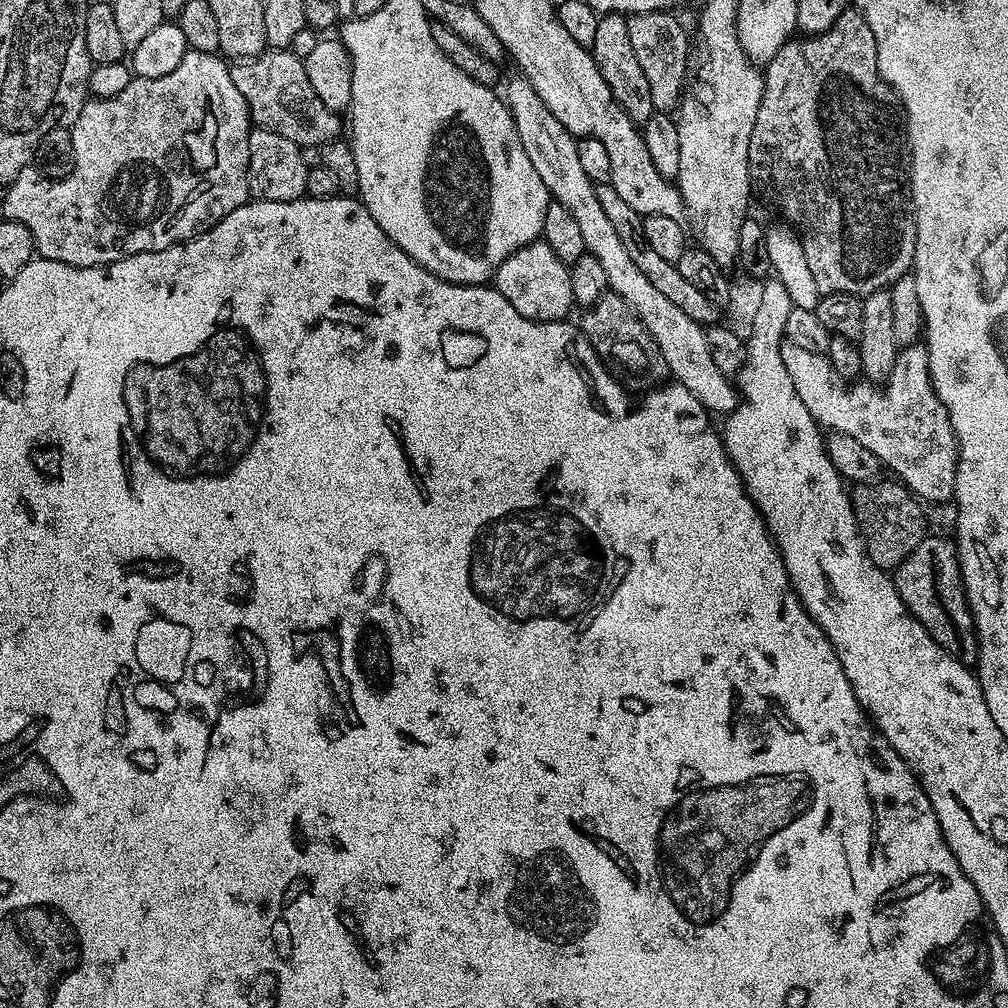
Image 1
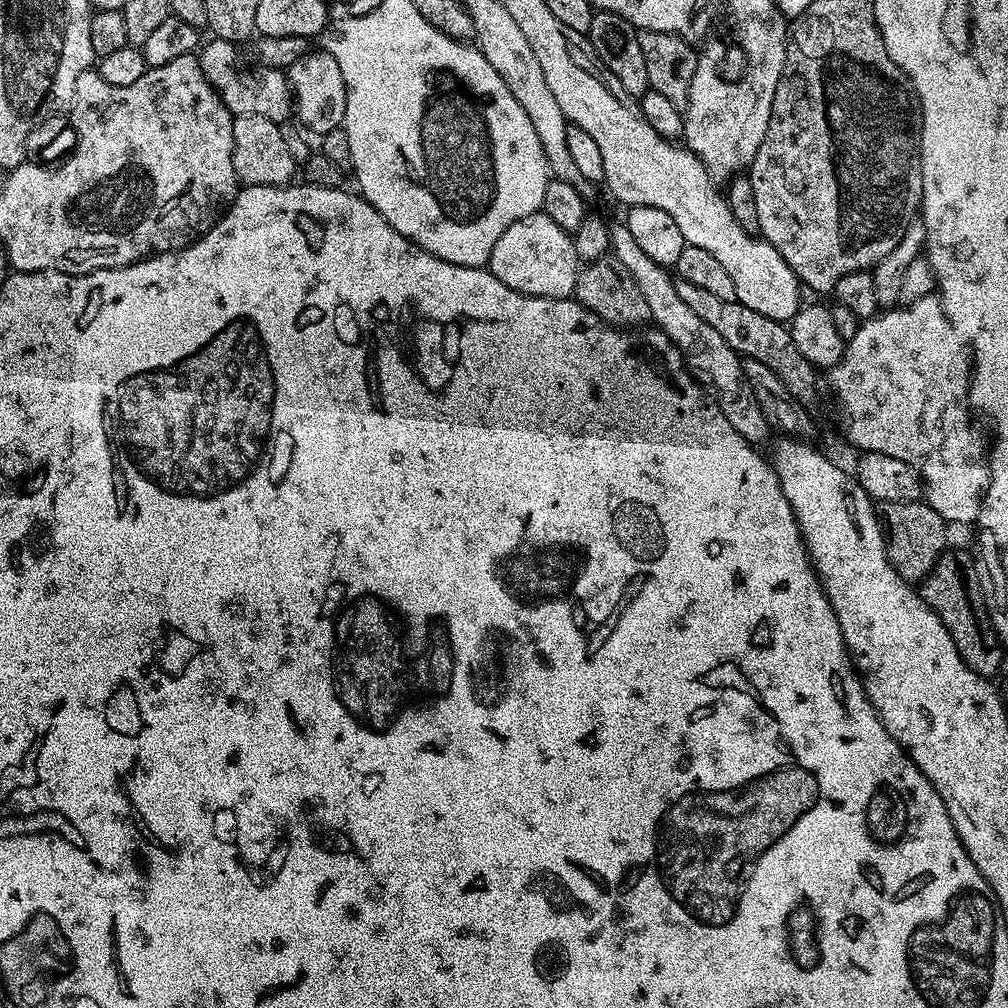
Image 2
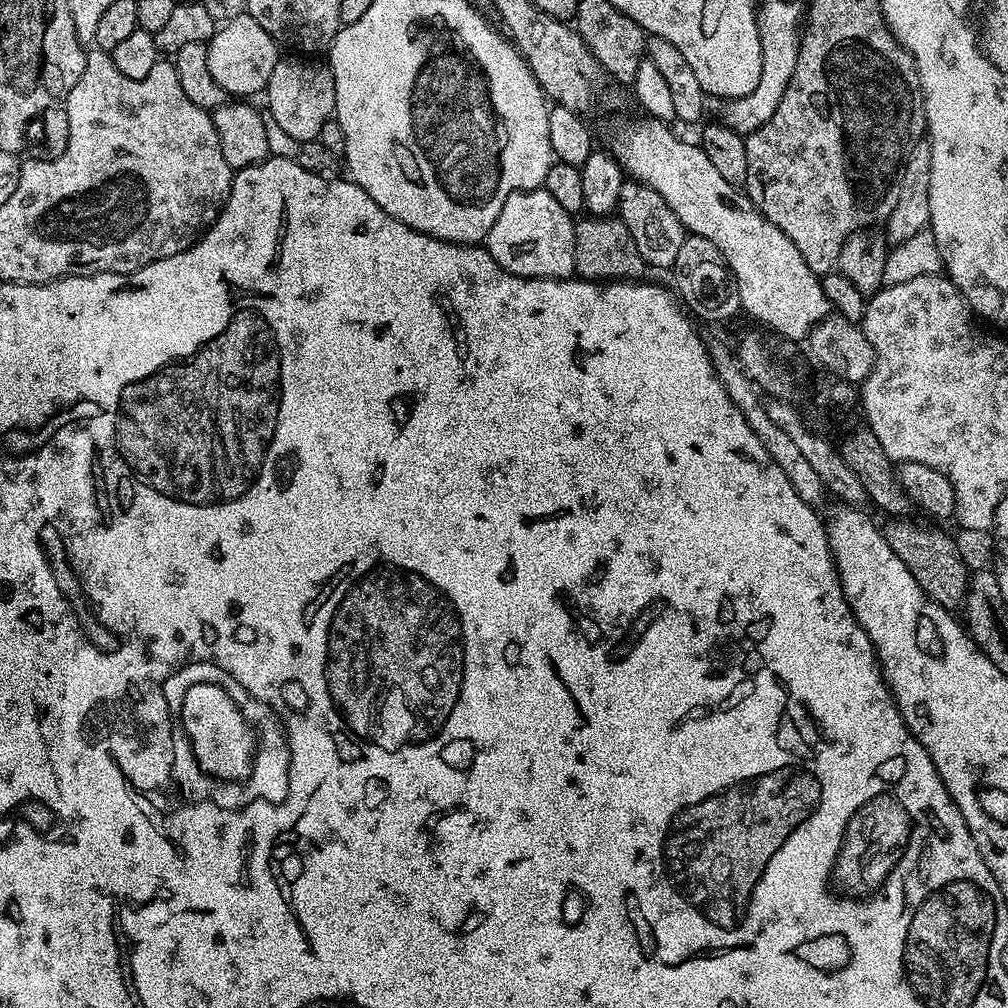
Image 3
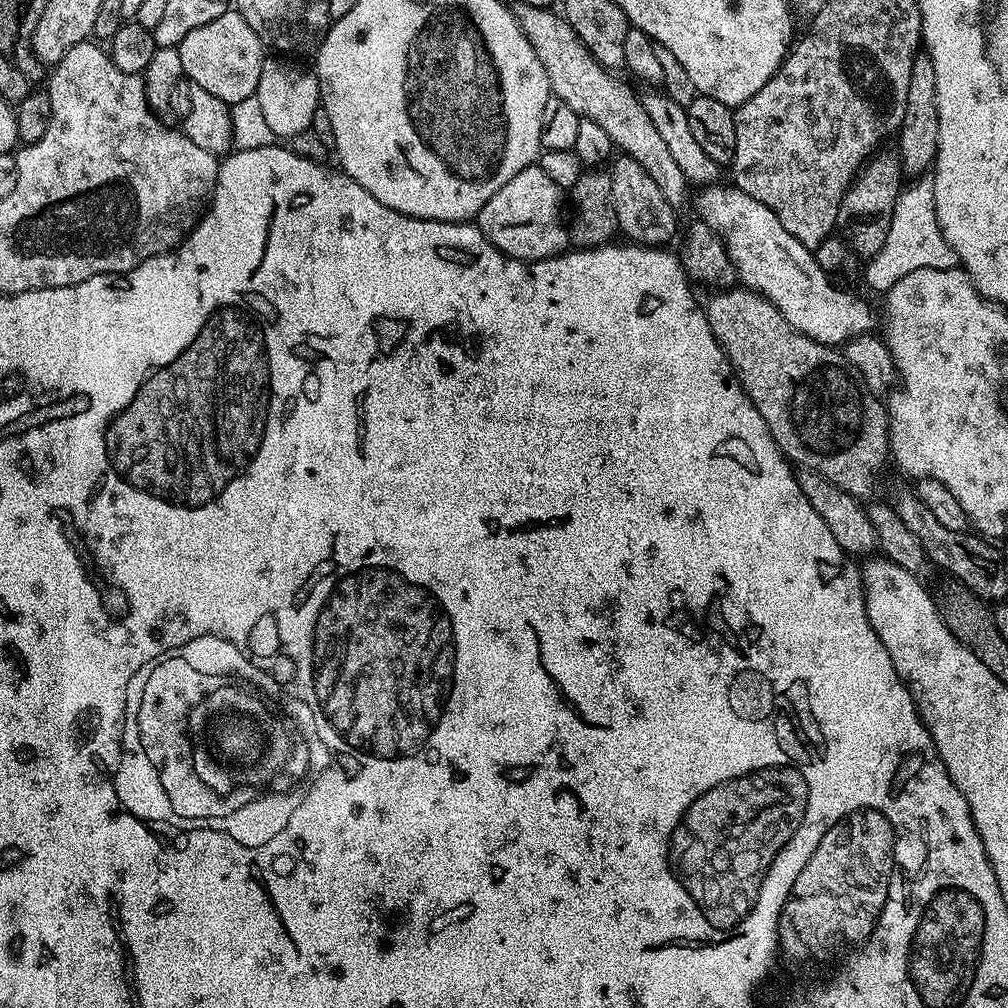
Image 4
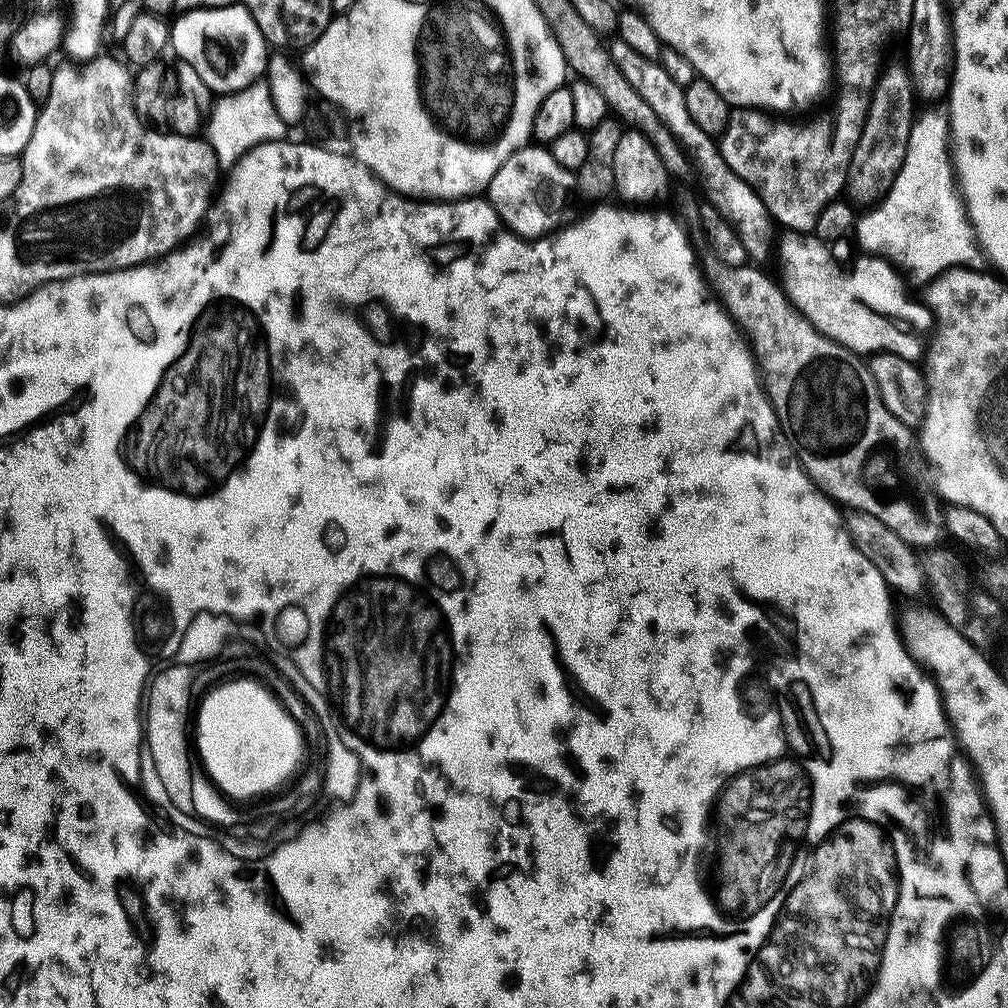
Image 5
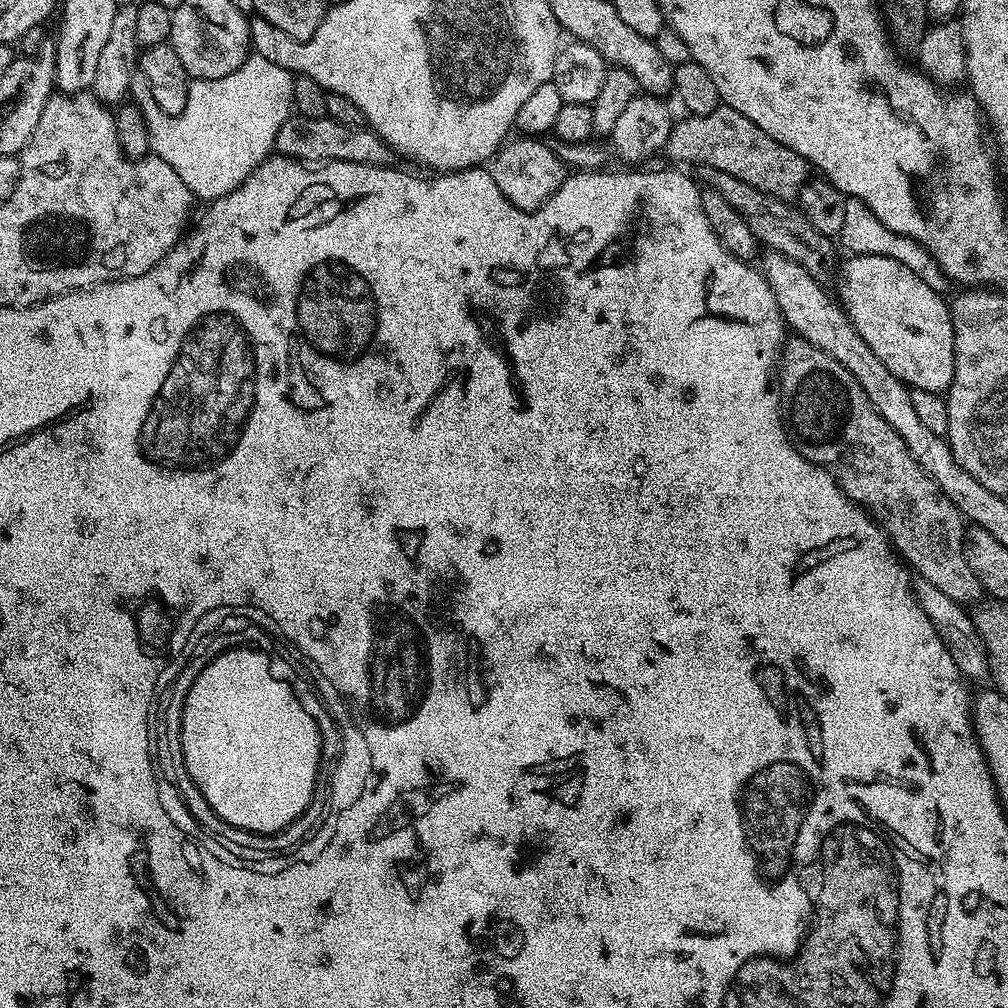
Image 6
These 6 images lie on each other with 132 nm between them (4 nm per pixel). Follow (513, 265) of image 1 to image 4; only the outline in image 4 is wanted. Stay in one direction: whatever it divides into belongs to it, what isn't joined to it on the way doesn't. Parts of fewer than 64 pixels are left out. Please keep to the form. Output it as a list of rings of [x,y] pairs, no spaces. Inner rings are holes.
[[[539,163],[530,165],[529,168],[523,168],[510,180],[506,182],[506,186],[502,186],[502,190],[498,190],[498,194],[494,194],[494,198],[490,200],[482,208],[478,217],[478,227],[488,235],[492,240],[492,244],[495,248],[500,249],[501,252],[505,252],[507,256],[512,256],[515,260],[522,260],[525,262],[531,262],[534,260],[549,260],[551,256],[559,256],[561,252],[565,251],[570,244],[570,228],[566,223],[564,224],[564,200],[566,204],[566,192],[565,189],[558,186],[558,182],[554,182],[554,178],[550,178],[550,174],[546,174],[546,170],[542,170]]]

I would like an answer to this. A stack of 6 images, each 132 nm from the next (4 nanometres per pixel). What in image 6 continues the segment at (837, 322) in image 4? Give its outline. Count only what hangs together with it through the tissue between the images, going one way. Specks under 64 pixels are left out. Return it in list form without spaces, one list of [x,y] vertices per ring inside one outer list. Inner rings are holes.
[[[852,254],[847,258],[849,260],[845,264],[843,261],[838,268],[838,300],[847,312],[854,330],[862,334],[862,342],[866,342],[866,346],[878,354],[882,366],[886,366],[886,370],[890,370],[890,374],[897,376],[909,389],[947,393],[954,378],[954,326],[949,301],[944,301],[945,297],[941,293],[930,290],[930,286],[926,286],[926,282],[922,282],[914,270],[902,266],[902,262],[894,258],[878,254]]]

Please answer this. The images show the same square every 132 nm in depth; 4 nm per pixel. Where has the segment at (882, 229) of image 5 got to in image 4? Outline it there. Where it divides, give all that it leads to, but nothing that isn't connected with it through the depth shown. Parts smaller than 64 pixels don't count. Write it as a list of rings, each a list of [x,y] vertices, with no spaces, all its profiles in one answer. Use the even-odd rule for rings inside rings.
[[[928,178],[917,180],[920,180],[917,184],[909,183],[901,192],[897,205],[894,206],[886,243],[882,245],[882,250],[867,261],[868,269],[864,272],[864,280],[879,294],[886,294],[894,285],[902,282],[906,274],[914,274],[914,270],[957,267],[956,252],[946,242],[938,226],[932,181]]]

